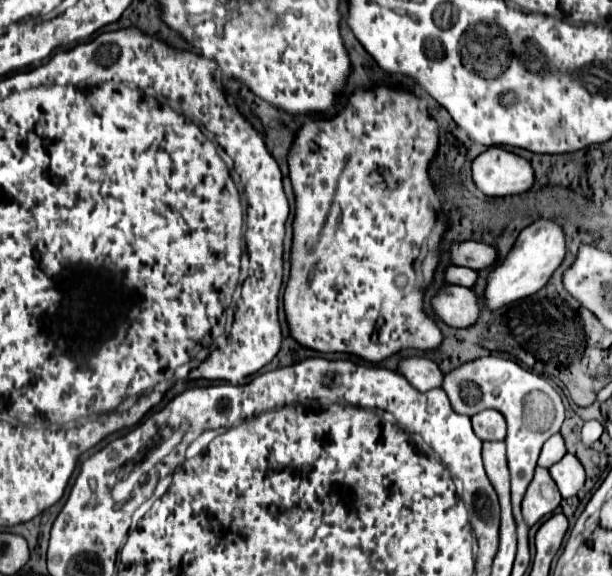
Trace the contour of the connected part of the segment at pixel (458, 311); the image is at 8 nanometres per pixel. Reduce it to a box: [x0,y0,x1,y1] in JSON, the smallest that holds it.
[431,285,479,327]

